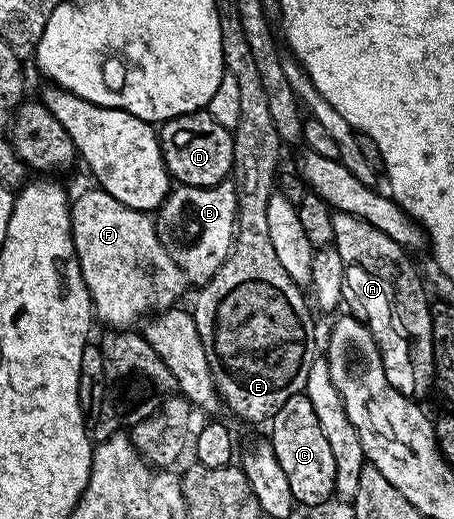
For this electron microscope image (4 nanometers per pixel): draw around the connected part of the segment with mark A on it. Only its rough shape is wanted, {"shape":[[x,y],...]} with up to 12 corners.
{"shape":[[332,211],[345,304],[389,386],[436,387],[433,304],[408,253]]}

